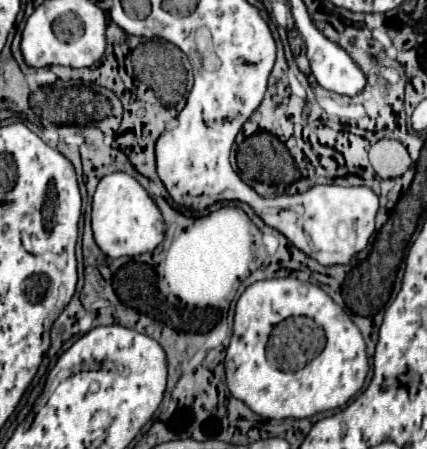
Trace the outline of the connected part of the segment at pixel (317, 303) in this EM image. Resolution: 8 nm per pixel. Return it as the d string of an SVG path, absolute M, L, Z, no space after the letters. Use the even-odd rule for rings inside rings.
M274 278L250 284L236 302L234 328L225 356L228 390L252 412L264 418L308 418L316 412L344 406L362 386L368 374L366 344L348 310L339 306L318 286L298 278ZM288 316L308 316L326 332L324 350L302 370L282 372L264 360L268 332Z

